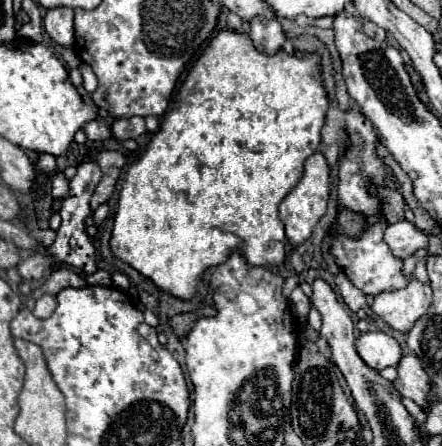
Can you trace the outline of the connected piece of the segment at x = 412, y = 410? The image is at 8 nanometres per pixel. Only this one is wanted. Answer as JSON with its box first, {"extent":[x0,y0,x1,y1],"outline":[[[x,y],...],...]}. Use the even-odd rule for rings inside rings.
{"extent":[402,398,426,425],"outline":[[[402,398],[402,403],[408,410],[408,412],[415,418],[416,423],[418,425],[422,425],[422,420],[426,418],[425,411],[419,407],[414,401],[408,399],[408,398]]]}

